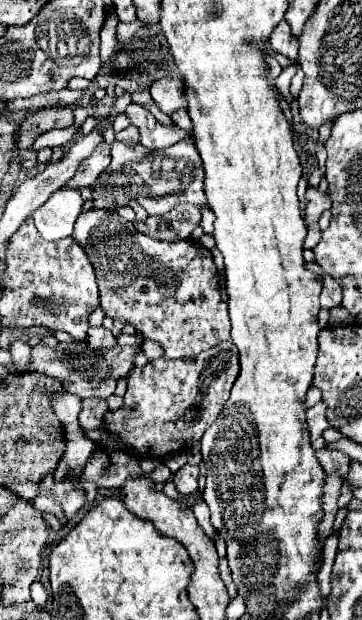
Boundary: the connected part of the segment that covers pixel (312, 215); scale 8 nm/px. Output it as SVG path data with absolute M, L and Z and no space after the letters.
M308 186L308 190L306 190L306 214L304 214L307 228L304 249L313 249L320 241L318 218L320 218L320 214L322 214L326 208L330 208L330 206L332 206L332 202L330 202L328 194L318 192L316 188Z

